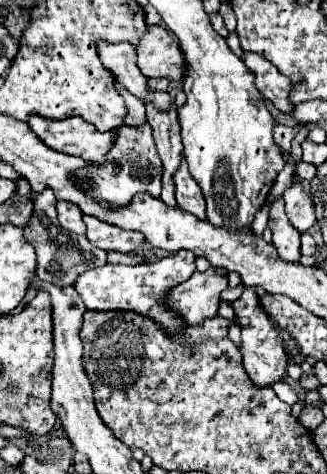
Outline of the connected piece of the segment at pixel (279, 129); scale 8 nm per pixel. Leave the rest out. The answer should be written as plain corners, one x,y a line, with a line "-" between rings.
298,123
295,127
276,124
276,126
274,126
274,142
276,142
276,144
280,144
280,146
284,146
284,150
288,150
288,148
290,148
292,138
298,134
300,129
300,123

